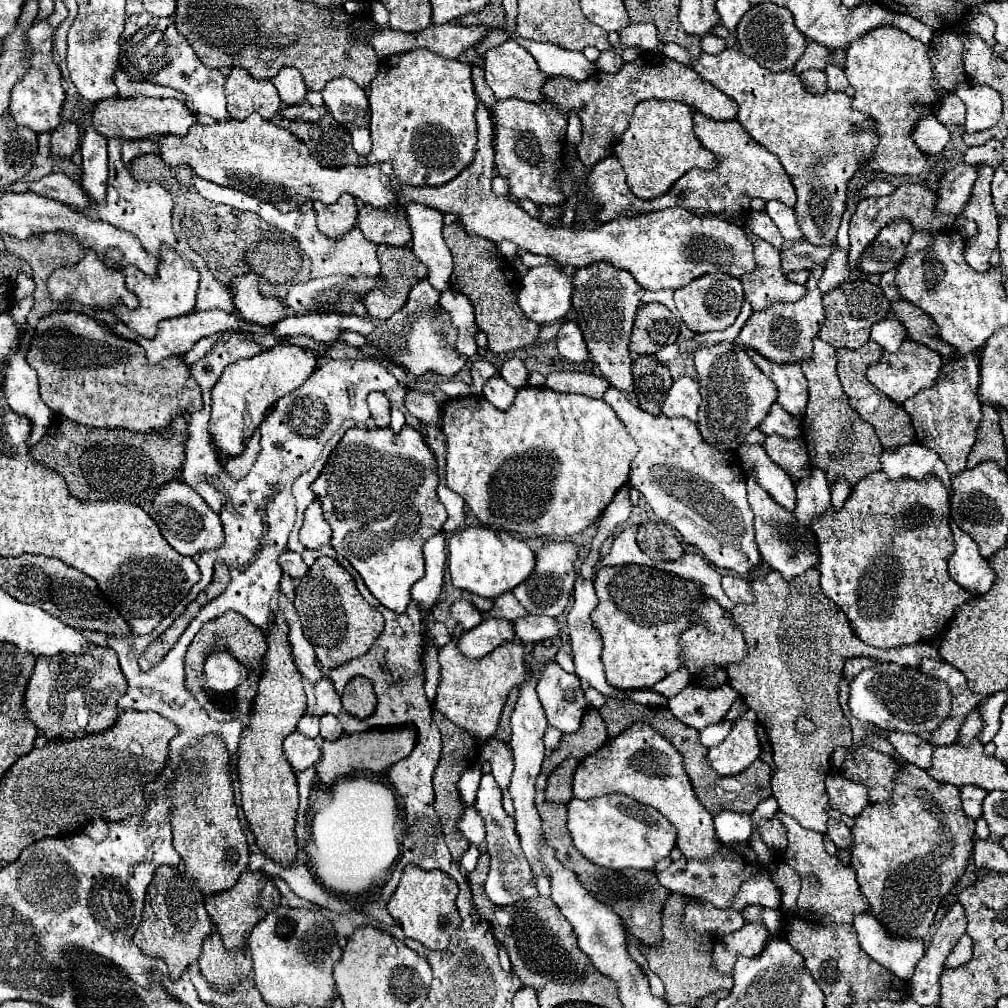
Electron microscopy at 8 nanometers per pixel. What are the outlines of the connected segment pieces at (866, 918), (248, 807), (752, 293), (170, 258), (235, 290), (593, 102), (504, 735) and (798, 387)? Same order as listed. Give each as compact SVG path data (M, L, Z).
M870 912L854 918L854 930L860 946L872 960L878 960L900 980L908 982L912 978L916 962L924 956L924 944L920 940L890 938L890 934L886 934L882 924L878 924Z
M278 616L272 632L266 636L268 654L264 660L264 672L258 684L258 696L254 700L248 726L240 740L238 752L238 782L240 800L246 820L252 826L258 846L276 862L290 864L296 856L294 818L298 808L298 788L292 766L286 762L282 742L296 730L298 720L306 710L306 694L302 688L302 676L292 660L292 648L288 644L288 626Z
M748 232L748 238L754 244L756 270L742 278L742 286L752 308L760 312L776 302L798 302L806 294L806 288L784 276L780 270L780 250L768 242L762 242L752 232Z
M162 250L160 264L158 264L158 278L148 278L144 276L136 266L126 266L122 268L126 276L126 288L136 292L140 298L140 306L136 310L128 310L124 306L118 306L114 314L132 330L136 330L144 338L154 338L156 334L156 324L168 318L176 318L182 314L190 314L196 306L196 292L198 292L198 282L200 274L194 266L178 258L174 250Z
M242 274L232 278L230 292L240 318L260 326L272 326L286 316L286 310L278 298L264 298L258 292L258 276Z
M644 52L636 58L636 62L624 64L618 72L596 72L594 78L586 82L572 82L570 78L552 78L542 86L544 102L556 106L566 116L576 112L582 122L582 140L578 144L578 158L586 168L592 168L596 162L608 156L606 146L614 146L620 142L622 132L628 128L628 120L638 102L656 98L656 100L676 100L692 110L698 110L714 120L734 120L736 104L722 94L716 86L702 80L690 66L680 64L664 54Z
M514 688L514 690L508 694L508 700L506 700L506 704L504 704L504 710L502 710L502 716L500 716L500 726L498 726L496 734L492 736L494 740L510 742L510 714L512 714L512 710L514 710L516 698L518 698L518 690Z
M754 350L746 352L752 362L776 384L778 390L778 404L792 414L794 418L802 418L806 412L808 402L808 382L802 374L800 364L774 364L766 358L754 354Z

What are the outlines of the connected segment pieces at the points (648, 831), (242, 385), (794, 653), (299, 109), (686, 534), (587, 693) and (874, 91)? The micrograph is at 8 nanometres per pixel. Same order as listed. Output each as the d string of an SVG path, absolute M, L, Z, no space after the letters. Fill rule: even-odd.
M620 794L580 800L572 798L568 804L568 832L574 846L594 864L624 870L640 868L652 870L658 860L666 858L676 842L674 826L654 808L642 806L636 800Z
M274 346L250 360L240 360L224 368L220 380L212 388L210 432L220 454L238 456L244 450L244 422L250 420L250 436L264 422L272 404L302 386L314 372L316 354L298 346Z
M770 570L764 578L752 580L750 582L752 592L756 596L756 602L752 604L738 604L732 610L734 622L744 630L744 640L748 646L748 656L732 664L728 672L730 686L742 696L748 708L752 708L758 716L758 722L766 728L770 736L770 746L772 746L772 756L774 756L774 778L772 778L772 796L778 802L778 808L792 818L800 822L802 828L816 830L820 834L826 832L826 822L828 814L826 808L830 808L828 794L824 788L826 774L830 772L830 754L836 748L850 748L852 746L852 730L848 718L842 714L842 708L838 704L838 680L842 676L844 662L848 658L858 658L866 656L876 662L894 662L902 666L920 666L922 658L934 658L942 660L938 650L932 644L912 644L912 646L902 646L902 648L890 648L890 650L880 650L866 646L860 642L856 634L852 634L852 628L848 626L846 614L830 602L822 590L820 590L820 572L818 570L806 570L806 574L786 582L780 574ZM820 670L822 680L814 680L814 676ZM806 718L810 720L816 730L812 734L800 734L796 730L796 720Z
M308 102L294 104L294 106L282 106L280 116L286 120L302 120L302 122L318 122L326 114L326 108L314 108Z
M612 386L606 390L602 398L608 406L614 408L618 418L624 422L626 430L638 444L638 454L630 464L630 484L640 490L650 504L652 512L674 530L680 532L686 544L696 546L714 566L734 570L738 576L748 578L760 564L760 552L754 542L754 514L748 506L746 498L746 474L740 466L740 458L736 452L720 452L706 444L696 428L686 418L666 418L666 416L652 416L638 406L634 406L624 392L614 390Z
M582 682L582 690L584 690L584 698L586 698L586 702L588 702L590 708L600 708L600 706L606 702L606 696L602 696L602 694L600 694L598 690L594 690L594 688L584 686L584 682Z
M878 26L878 30L866 32L862 38L854 40L848 46L844 74L848 78L848 84L854 88L852 108L864 112L874 122L874 134L878 136L878 146L872 150L870 160L864 162L864 168L858 172L858 176L874 172L884 172L892 176L920 176L928 172L926 154L910 138L916 122L934 116L938 112L938 106L942 104L942 98L946 98L946 92L934 84L934 66L928 56L928 44L914 40L910 34L894 26Z

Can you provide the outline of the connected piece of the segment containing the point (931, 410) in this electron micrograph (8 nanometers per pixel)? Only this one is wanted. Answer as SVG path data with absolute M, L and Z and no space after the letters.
M970 356L958 362L950 360L942 366L940 376L932 388L920 390L916 396L912 396L902 404L912 418L916 438L920 440L922 446L934 450L940 456L950 476L958 476L962 470L966 470L968 454L976 442L978 424L982 420L978 386L980 386L978 358Z

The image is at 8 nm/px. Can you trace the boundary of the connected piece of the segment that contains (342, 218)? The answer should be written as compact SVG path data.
M342 194L340 200L330 206L326 206L322 202L314 202L314 210L318 214L318 218L316 218L318 230L324 236L340 238L342 234L346 234L348 230L352 230L356 226L358 208L350 194Z

